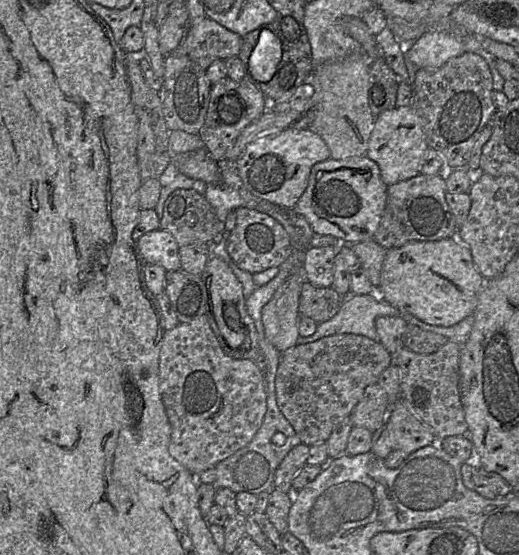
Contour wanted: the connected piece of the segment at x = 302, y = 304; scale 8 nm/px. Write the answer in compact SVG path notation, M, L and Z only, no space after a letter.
M305 282L299 297L299 313L316 323L334 317L343 304L343 297L332 287L316 287Z

